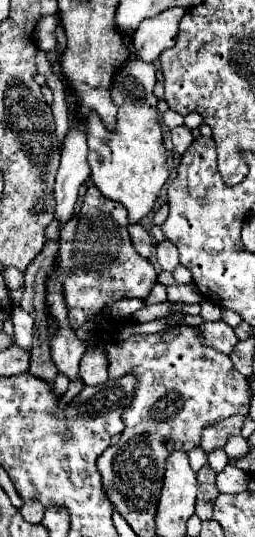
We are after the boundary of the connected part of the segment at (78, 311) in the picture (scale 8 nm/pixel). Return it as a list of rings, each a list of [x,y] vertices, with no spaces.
[[[89,186],[83,208],[61,230],[59,254],[49,280],[63,286],[67,316],[73,330],[95,318],[105,306],[123,298],[147,298],[157,284],[153,264],[137,254],[127,232],[129,220],[123,204],[105,198],[95,186]]]

